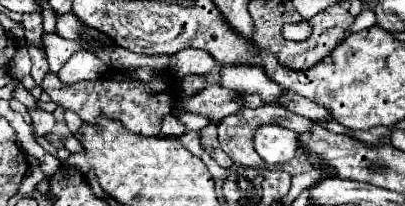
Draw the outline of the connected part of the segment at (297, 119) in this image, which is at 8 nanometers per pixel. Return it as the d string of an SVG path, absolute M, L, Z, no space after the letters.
M262 105L258 109L248 109L248 107L242 107L238 113L222 119L222 123L218 125L218 141L220 141L220 147L224 149L224 153L236 161L236 163L242 163L242 165L258 165L262 163L262 159L256 155L254 151L254 145L250 145L250 141L254 139L254 129L256 125L264 125L264 123L274 123L274 125L282 125L282 127L288 127L292 131L296 131L298 135L300 133L308 133L312 129L312 119L308 117L302 117L302 115L294 115L290 113L288 109L282 109L282 107L274 107L274 105Z

